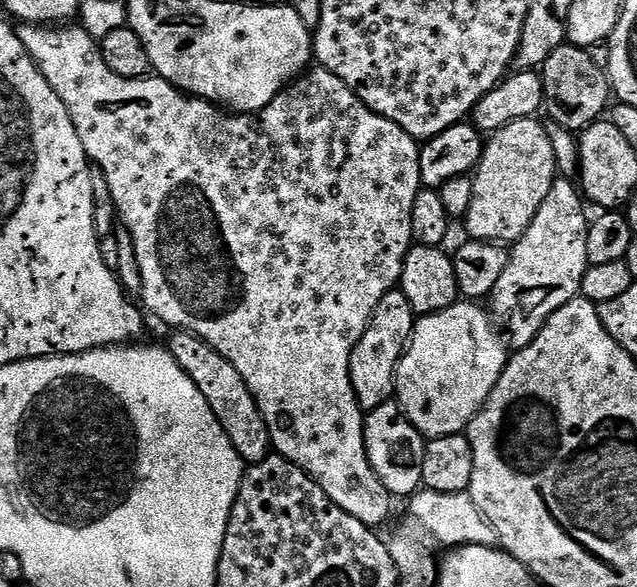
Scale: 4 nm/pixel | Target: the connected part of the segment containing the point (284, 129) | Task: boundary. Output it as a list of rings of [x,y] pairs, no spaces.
[[[22,25],[17,28],[17,33],[40,73],[44,73],[48,85],[52,85],[56,97],[64,101],[76,125],[76,133],[80,133],[86,158],[97,170],[98,167],[102,170],[110,186],[110,199],[122,218],[119,219],[121,226],[132,233],[140,277],[143,278],[141,306],[147,312],[150,310],[160,322],[174,327],[170,329],[188,331],[200,337],[212,345],[220,357],[232,361],[232,365],[236,365],[236,373],[244,377],[260,413],[266,418],[273,450],[317,479],[320,489],[324,489],[324,493],[328,493],[330,500],[340,505],[344,513],[356,517],[356,521],[365,527],[381,528],[381,523],[390,519],[392,496],[372,469],[366,452],[364,412],[358,405],[352,385],[350,362],[360,337],[364,337],[370,327],[370,318],[374,315],[376,305],[380,305],[382,298],[399,286],[402,266],[414,243],[412,205],[419,191],[423,190],[419,140],[400,129],[400,125],[388,121],[388,117],[377,115],[372,108],[360,102],[356,93],[330,71],[307,70],[287,85],[264,109],[253,113],[227,113],[213,103],[179,91],[167,79],[116,77],[116,73],[104,65],[99,40],[90,36],[80,25]]]

